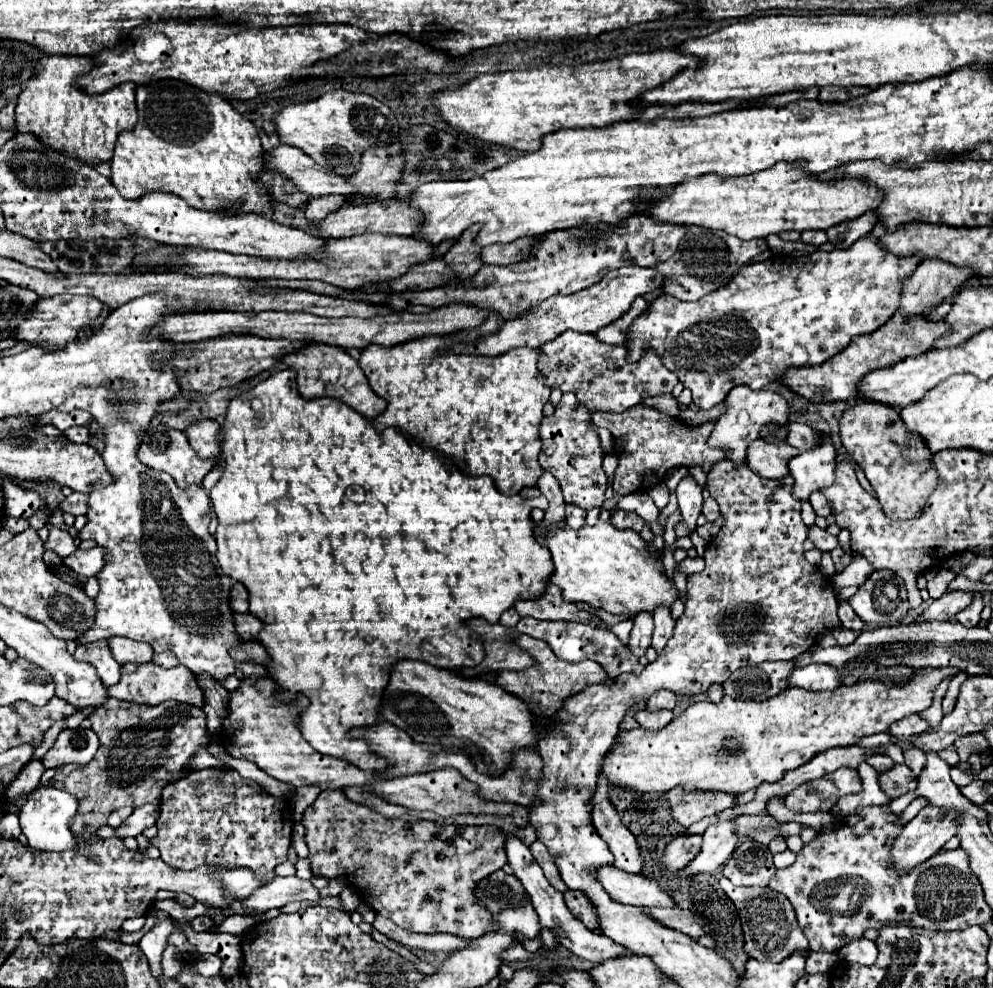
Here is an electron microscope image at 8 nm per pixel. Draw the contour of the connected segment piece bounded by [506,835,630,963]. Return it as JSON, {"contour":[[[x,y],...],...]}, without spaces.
{"contour":[[[508,835],[506,853],[508,853],[508,865],[514,869],[514,875],[522,881],[522,885],[526,887],[526,891],[532,899],[532,905],[534,905],[538,919],[540,919],[540,925],[550,927],[550,931],[554,931],[554,935],[558,935],[558,943],[562,943],[566,949],[570,949],[576,957],[592,961],[592,963],[602,963],[608,959],[620,959],[620,957],[630,955],[628,949],[616,945],[606,935],[600,935],[600,933],[596,935],[596,933],[588,931],[582,921],[578,921],[578,919],[574,919],[574,915],[570,915],[568,907],[564,905],[564,895],[554,891],[554,887],[550,887],[550,883],[546,881],[546,877],[542,873],[542,867],[538,867],[536,859],[530,855],[530,849],[520,839]]]}

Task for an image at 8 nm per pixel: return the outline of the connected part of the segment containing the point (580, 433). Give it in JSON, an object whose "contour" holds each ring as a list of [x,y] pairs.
{"contour":[[[571,392],[564,393],[560,403],[554,407],[554,415],[542,419],[540,435],[544,441],[544,447],[556,445],[558,449],[552,455],[540,455],[540,465],[544,471],[550,471],[562,487],[564,501],[570,505],[576,505],[584,511],[600,507],[604,503],[604,491],[606,491],[606,473],[602,469],[602,457],[604,451],[600,447],[600,437],[590,425],[590,411],[586,405],[582,405]]]}

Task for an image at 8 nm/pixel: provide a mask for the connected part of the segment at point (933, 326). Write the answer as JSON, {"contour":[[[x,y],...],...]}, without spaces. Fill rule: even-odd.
{"contour":[[[894,313],[878,331],[874,331],[874,335],[858,335],[858,339],[854,339],[854,343],[850,343],[846,351],[834,355],[834,359],[828,359],[826,363],[818,367],[796,367],[796,369],[790,367],[790,371],[786,371],[786,375],[782,375],[778,383],[790,387],[794,393],[806,397],[812,403],[856,399],[858,381],[868,371],[878,369],[878,367],[890,367],[896,361],[920,355],[932,349],[938,337],[946,337],[948,333],[950,333],[950,327],[944,321],[934,323],[922,315],[918,315],[918,319],[902,319],[902,315]]]}

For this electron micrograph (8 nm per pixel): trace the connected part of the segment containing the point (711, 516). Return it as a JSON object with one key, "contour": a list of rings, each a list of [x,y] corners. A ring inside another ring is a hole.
{"contour":[[[710,497],[710,499],[706,499],[704,501],[704,509],[702,509],[702,513],[704,513],[704,517],[708,519],[708,521],[716,521],[718,517],[720,517],[720,509],[718,509],[718,503]]]}

